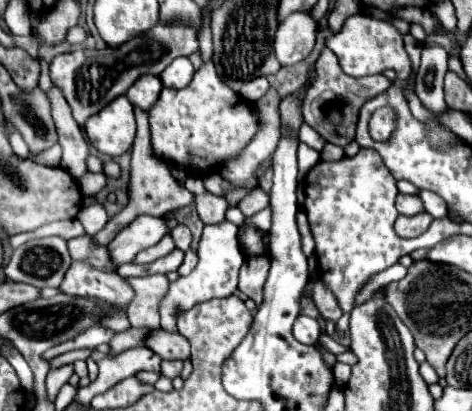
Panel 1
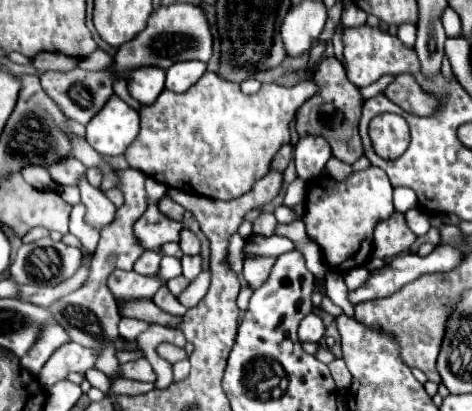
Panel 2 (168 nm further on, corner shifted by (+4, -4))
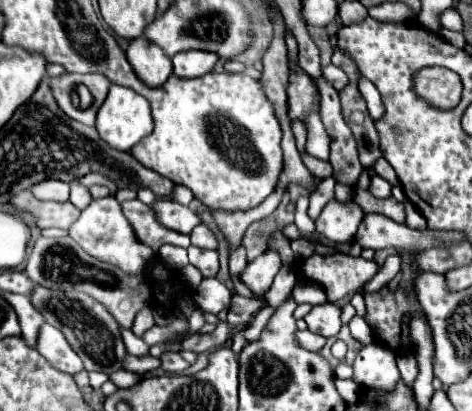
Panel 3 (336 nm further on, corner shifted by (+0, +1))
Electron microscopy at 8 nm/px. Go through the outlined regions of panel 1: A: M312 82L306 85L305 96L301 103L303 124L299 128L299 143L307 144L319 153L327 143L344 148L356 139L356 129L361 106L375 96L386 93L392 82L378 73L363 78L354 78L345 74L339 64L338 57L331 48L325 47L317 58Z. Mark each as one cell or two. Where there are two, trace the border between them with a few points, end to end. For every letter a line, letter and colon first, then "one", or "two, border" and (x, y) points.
A: two, border (303, 123), (307, 123), (327, 142)

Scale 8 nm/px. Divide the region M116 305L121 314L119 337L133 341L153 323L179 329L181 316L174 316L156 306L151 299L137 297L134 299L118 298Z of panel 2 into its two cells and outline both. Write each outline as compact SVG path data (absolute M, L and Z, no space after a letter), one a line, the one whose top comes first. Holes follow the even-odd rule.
M137 297L134 299L118 298L116 305L121 317L145 320L148 323L156 323L179 329L181 316L174 316L156 306L151 299Z
M121 317L121 322L119 324L119 337L133 341L137 339L140 334L145 332L145 330L148 330L150 325L152 324L145 320Z

